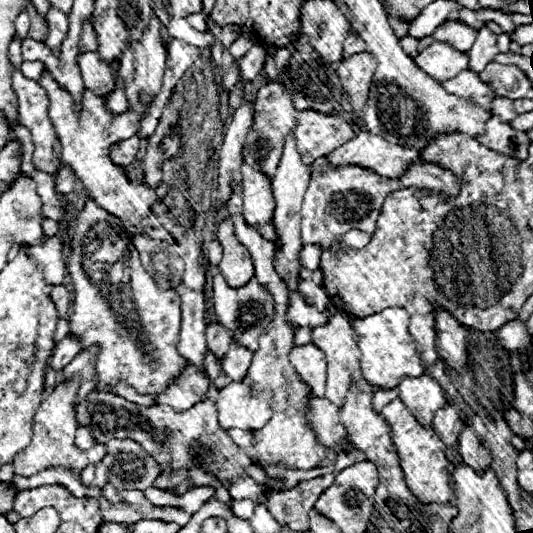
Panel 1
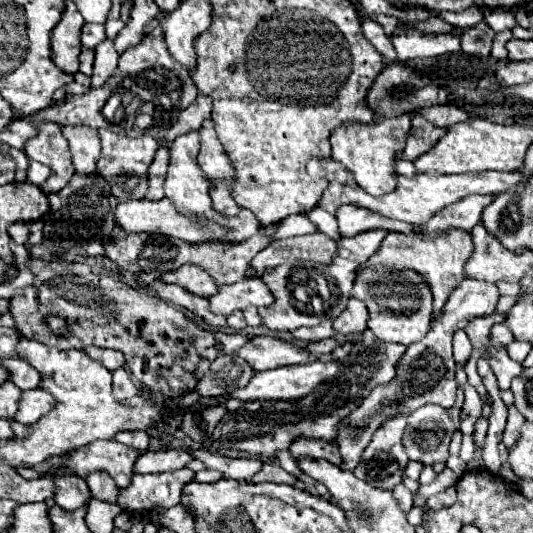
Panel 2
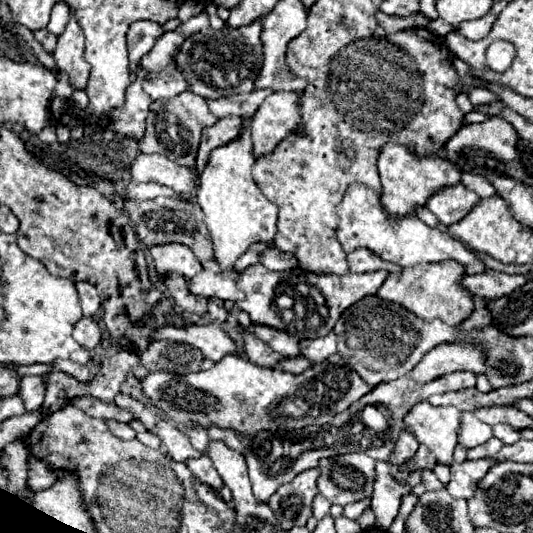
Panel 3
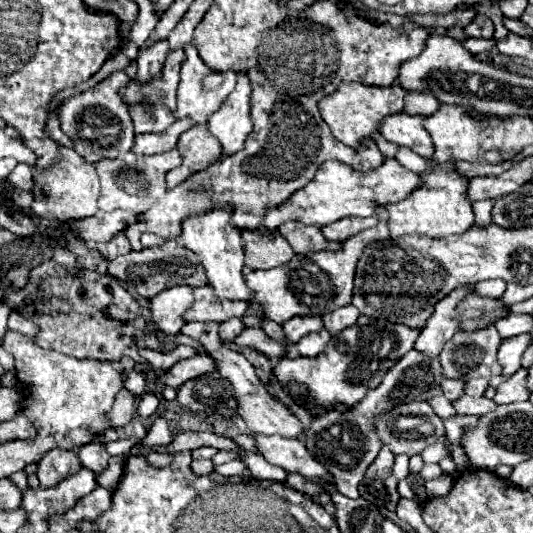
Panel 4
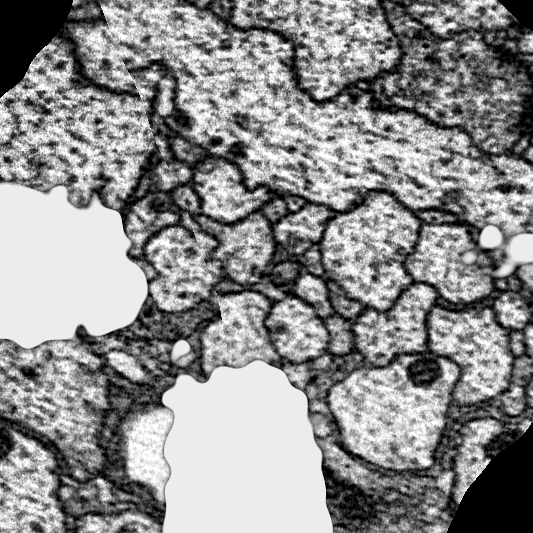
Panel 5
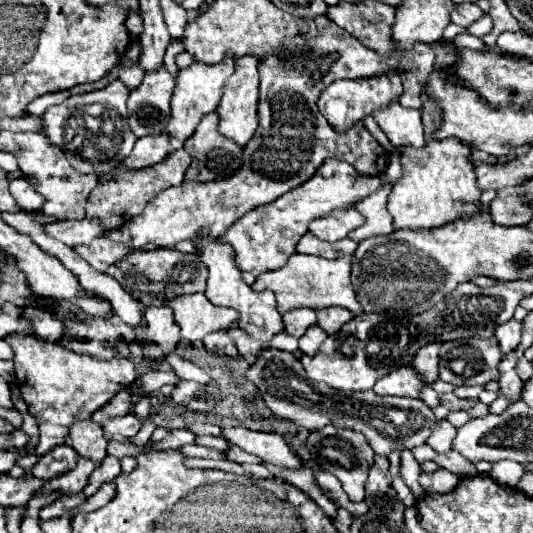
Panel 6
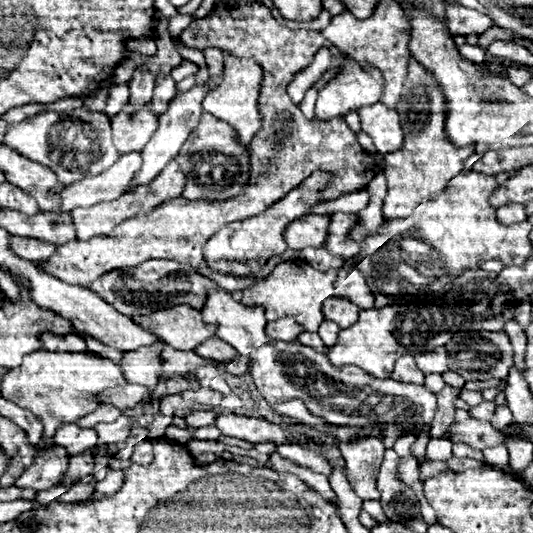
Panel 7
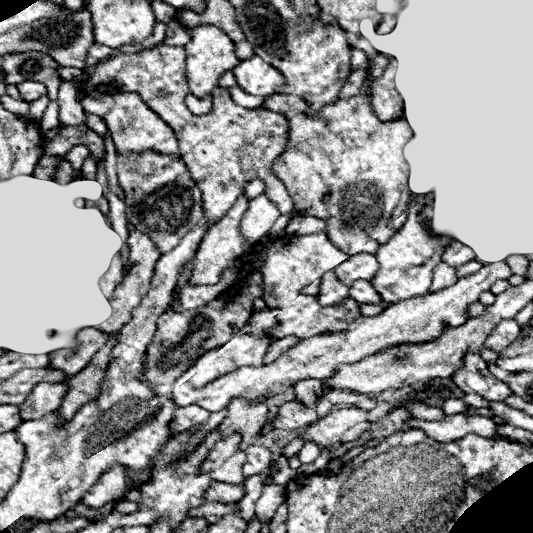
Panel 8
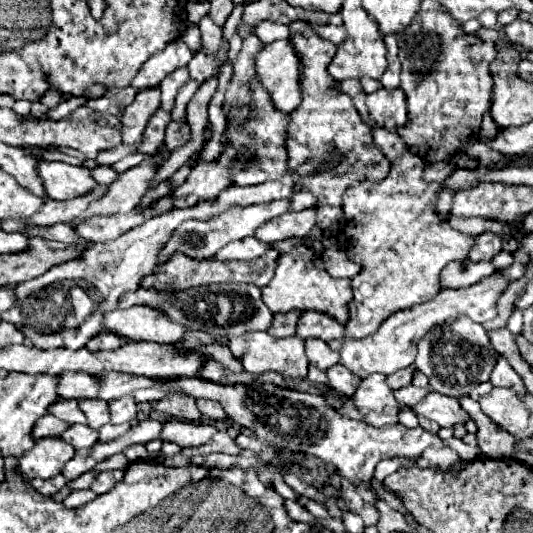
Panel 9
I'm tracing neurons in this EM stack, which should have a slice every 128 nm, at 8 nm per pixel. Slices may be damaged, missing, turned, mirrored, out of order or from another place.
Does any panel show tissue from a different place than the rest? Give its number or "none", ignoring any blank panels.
5

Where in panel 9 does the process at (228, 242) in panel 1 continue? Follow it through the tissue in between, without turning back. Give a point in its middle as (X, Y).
(142, 323)

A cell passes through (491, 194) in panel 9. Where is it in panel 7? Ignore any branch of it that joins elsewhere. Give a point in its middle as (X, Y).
(527, 186)

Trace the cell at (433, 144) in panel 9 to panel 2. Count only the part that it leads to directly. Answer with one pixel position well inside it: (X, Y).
(442, 263)

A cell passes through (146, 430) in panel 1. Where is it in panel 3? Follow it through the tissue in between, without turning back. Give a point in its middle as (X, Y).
(291, 505)

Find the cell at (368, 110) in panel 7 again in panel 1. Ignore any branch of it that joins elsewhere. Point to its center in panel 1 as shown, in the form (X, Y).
(423, 396)

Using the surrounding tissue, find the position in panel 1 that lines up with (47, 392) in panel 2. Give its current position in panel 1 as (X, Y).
(99, 77)

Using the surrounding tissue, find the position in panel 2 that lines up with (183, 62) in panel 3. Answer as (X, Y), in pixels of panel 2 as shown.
(111, 110)

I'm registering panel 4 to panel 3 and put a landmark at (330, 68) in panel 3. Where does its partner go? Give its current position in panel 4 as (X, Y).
(249, 59)

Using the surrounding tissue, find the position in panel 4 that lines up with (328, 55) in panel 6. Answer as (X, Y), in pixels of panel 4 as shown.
(328, 55)

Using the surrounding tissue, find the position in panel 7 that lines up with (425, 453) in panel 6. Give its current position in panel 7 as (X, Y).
(437, 444)

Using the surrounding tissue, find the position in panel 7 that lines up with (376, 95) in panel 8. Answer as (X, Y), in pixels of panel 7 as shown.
(483, 188)

